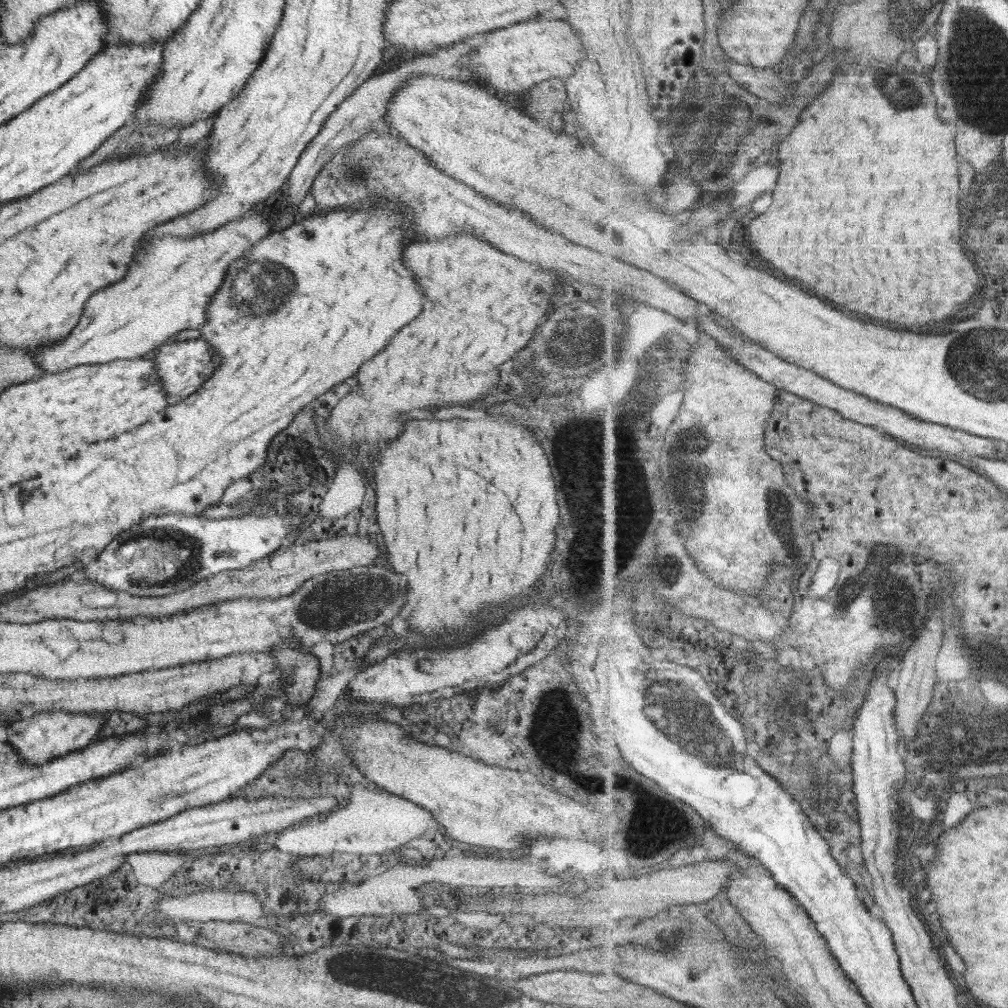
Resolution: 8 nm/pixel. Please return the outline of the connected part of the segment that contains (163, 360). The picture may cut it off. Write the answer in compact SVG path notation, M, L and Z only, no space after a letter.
M204 338L178 341L178 344L166 344L158 350L156 358L152 359L156 363L160 381L164 385L166 398L172 403L180 401L194 392L200 390L200 386L214 374L214 370L222 364L222 359L214 351L214 347L206 344Z

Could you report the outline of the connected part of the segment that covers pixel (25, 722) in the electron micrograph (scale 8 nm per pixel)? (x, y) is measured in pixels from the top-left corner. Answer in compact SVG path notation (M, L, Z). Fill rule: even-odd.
M54 709L28 713L22 719L13 721L7 726L7 740L18 755L24 757L26 763L41 763L62 756L70 751L78 751L96 739L96 735L104 728L104 718L100 712L71 713Z

